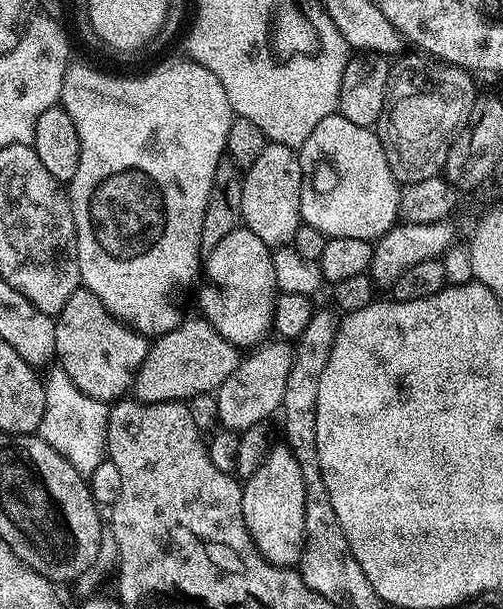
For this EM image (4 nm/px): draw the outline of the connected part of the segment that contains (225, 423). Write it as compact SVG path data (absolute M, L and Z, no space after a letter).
M264 342L259 346L253 347L241 359L240 364L234 370L234 374L230 374L230 378L226 378L226 382L222 382L222 386L216 389L214 395L217 400L217 421L221 429L231 430L239 434L245 428L249 428L255 424L264 424L267 421L267 416L275 408L277 411L281 407L282 394L286 394L286 377L290 374L292 348L289 345L268 343Z

